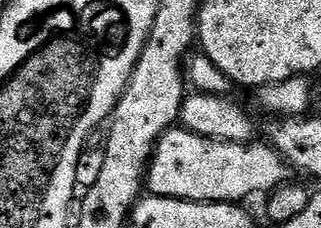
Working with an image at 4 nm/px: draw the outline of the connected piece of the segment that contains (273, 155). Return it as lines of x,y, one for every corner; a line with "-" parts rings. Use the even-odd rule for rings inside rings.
173,126
160,135
160,141
152,150
152,158
146,169
146,188
151,195
165,196
175,200
193,200
207,204
227,204
244,202
255,192
273,192
289,179
290,165
271,144
267,142
248,142
242,140
211,140
199,136
183,126

